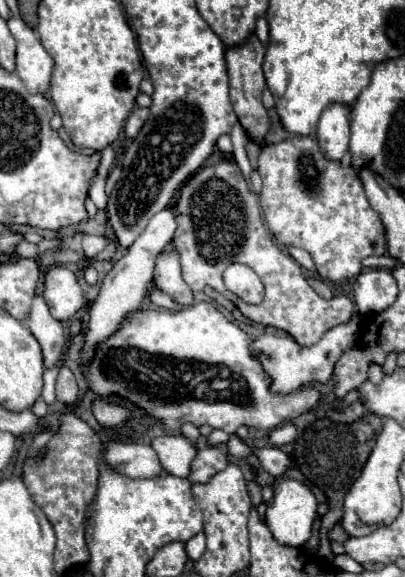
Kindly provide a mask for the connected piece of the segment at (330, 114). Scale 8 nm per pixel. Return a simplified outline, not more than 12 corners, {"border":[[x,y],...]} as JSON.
{"border":[[328,106],[316,140],[328,160],[344,160],[350,108]]}

